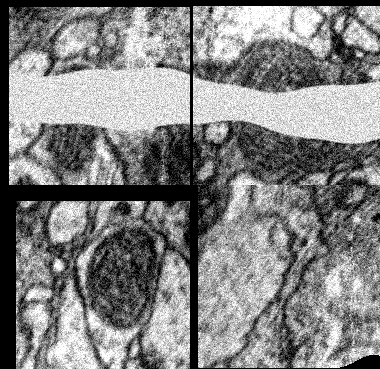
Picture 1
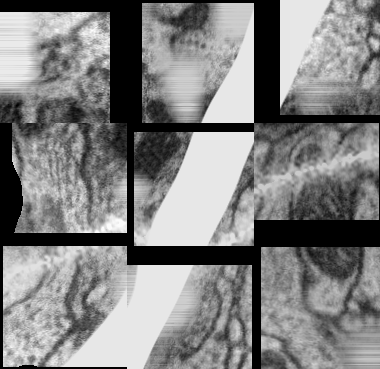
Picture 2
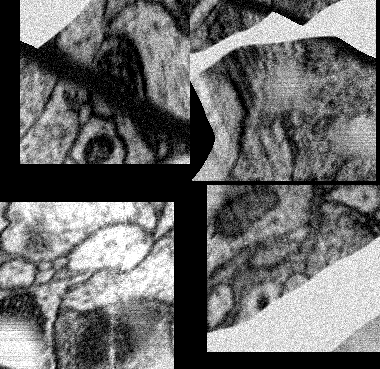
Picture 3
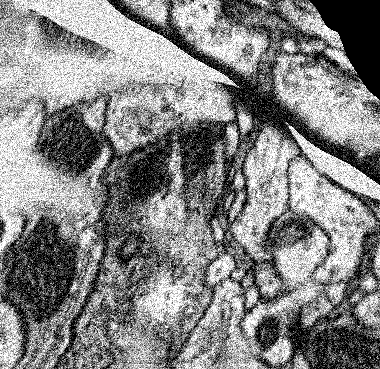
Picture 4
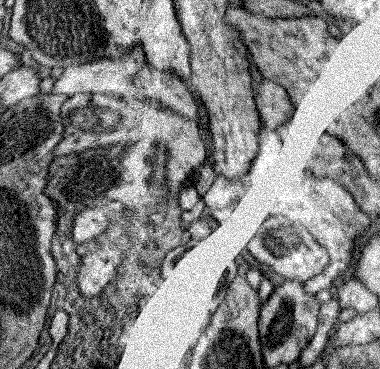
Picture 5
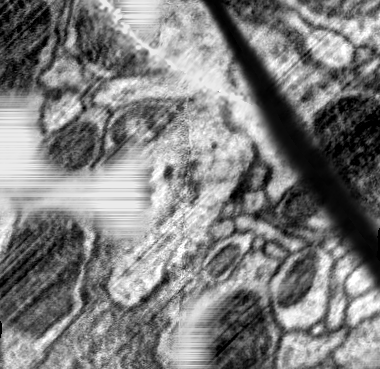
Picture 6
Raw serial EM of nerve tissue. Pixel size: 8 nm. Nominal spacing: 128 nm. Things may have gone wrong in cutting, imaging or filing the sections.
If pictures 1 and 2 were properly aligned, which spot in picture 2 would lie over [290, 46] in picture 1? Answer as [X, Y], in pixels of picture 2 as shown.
[334, 72]

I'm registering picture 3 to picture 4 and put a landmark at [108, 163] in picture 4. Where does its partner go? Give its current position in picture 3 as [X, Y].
[50, 342]

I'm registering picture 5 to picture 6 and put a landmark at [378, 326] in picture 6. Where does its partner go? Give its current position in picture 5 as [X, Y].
[358, 355]

